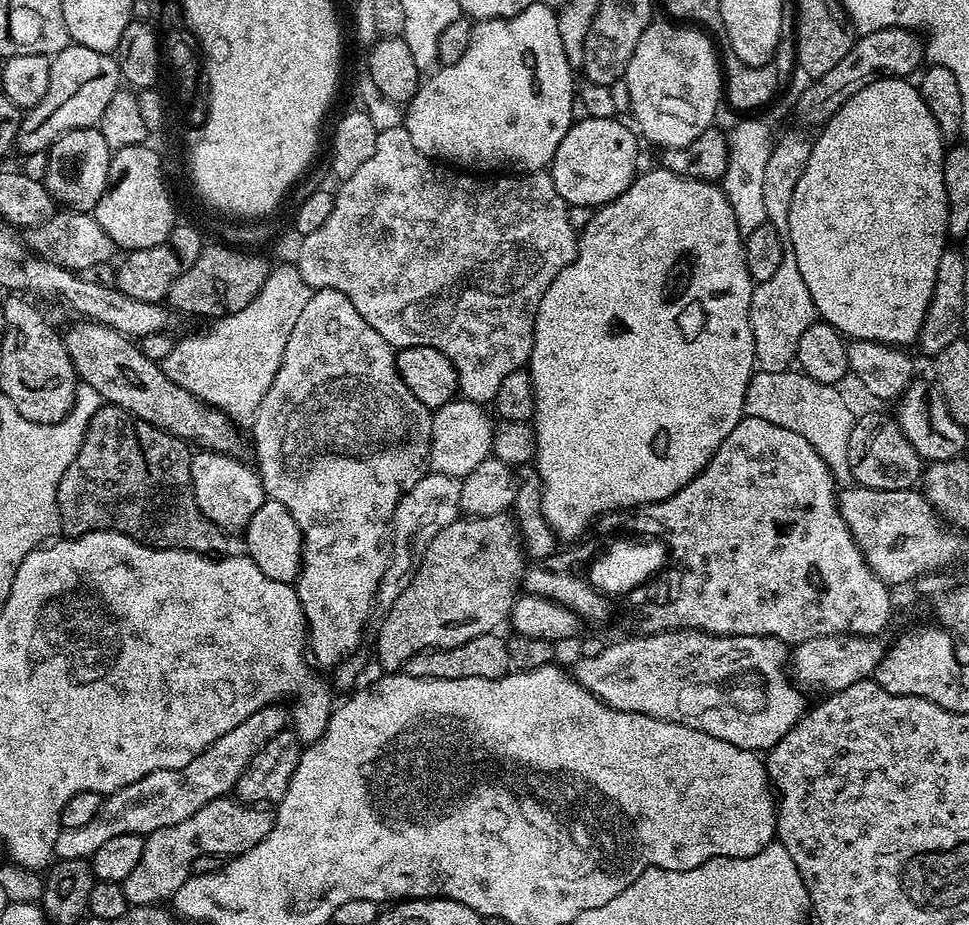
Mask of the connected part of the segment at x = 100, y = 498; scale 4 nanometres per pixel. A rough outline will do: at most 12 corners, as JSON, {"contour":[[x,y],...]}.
{"contour":[[105,403],[58,482],[59,531],[223,557],[193,449]]}

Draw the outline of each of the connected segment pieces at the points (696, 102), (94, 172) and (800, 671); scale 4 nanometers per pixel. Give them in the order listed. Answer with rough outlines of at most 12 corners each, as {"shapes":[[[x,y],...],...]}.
{"shapes":[[[652,23],[623,74],[630,116],[660,150],[722,108],[699,27]],[[99,127],[48,150],[44,184],[57,205],[91,213],[112,152]],[[810,638],[791,649],[805,689],[846,690],[875,673],[883,639]]]}

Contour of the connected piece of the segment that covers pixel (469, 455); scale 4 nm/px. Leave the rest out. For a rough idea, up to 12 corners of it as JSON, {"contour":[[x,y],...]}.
{"contour":[[463,398],[432,412],[431,471],[493,455],[494,420]]}

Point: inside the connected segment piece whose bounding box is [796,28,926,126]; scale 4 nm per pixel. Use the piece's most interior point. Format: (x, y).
(891, 52)

